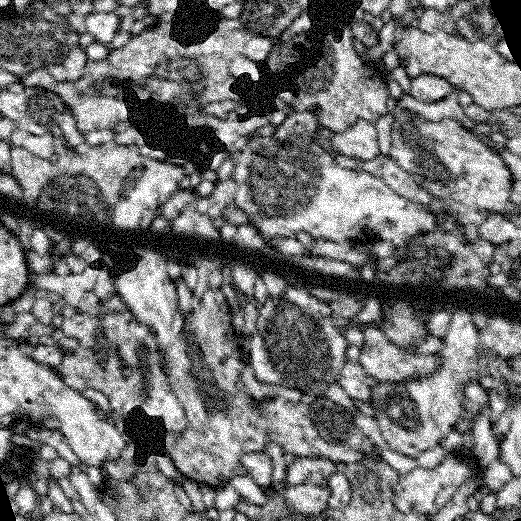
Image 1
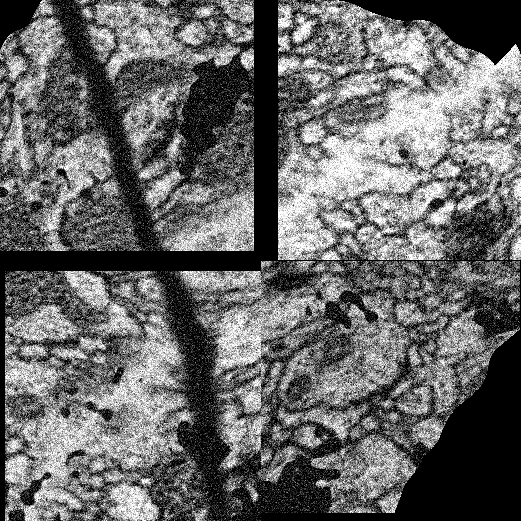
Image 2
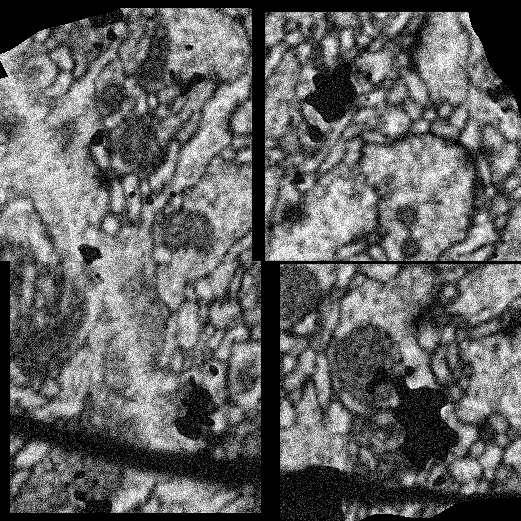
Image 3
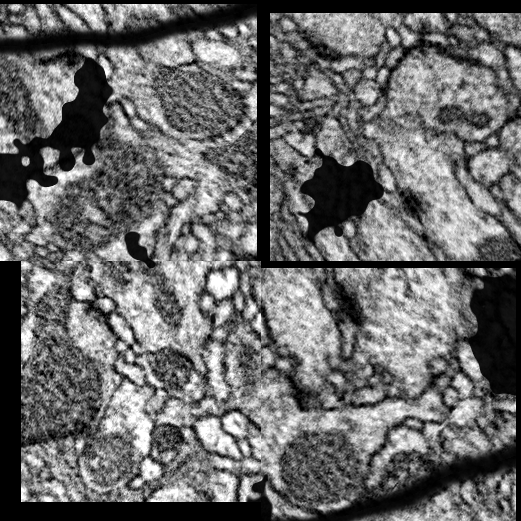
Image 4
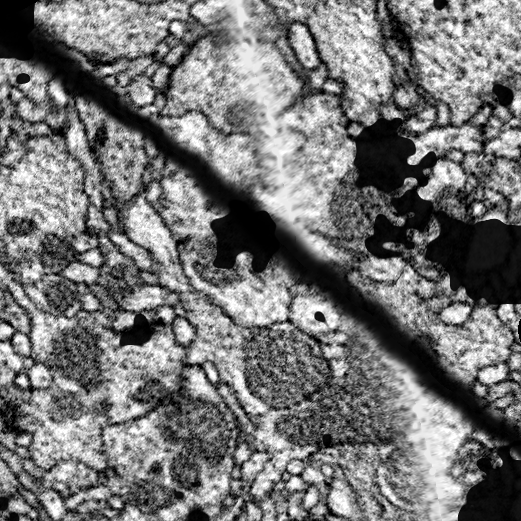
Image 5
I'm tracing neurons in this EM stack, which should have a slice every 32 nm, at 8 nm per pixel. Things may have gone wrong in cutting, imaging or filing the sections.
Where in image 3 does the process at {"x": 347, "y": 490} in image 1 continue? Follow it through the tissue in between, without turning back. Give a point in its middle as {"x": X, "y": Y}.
{"x": 62, "y": 55}

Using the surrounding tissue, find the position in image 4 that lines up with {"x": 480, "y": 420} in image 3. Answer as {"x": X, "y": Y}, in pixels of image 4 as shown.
{"x": 426, "y": 380}

